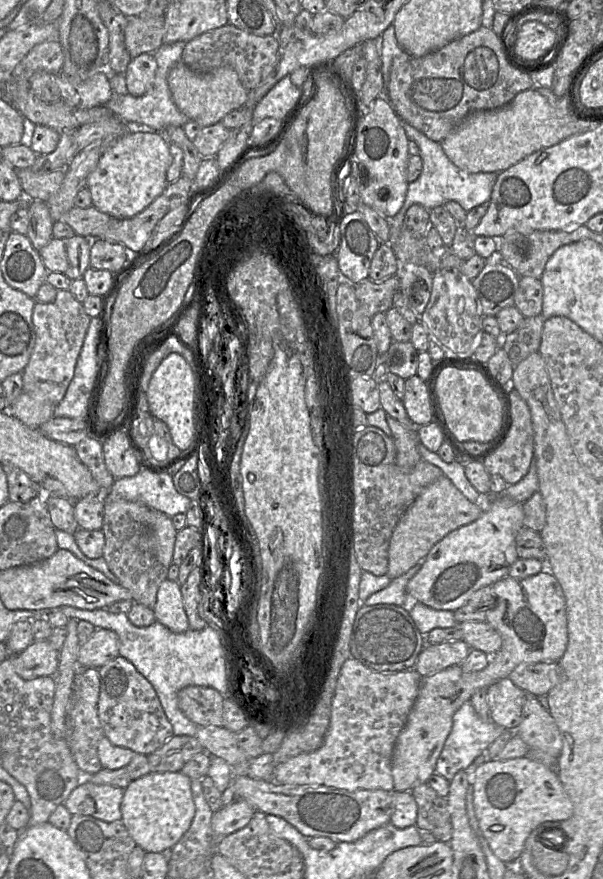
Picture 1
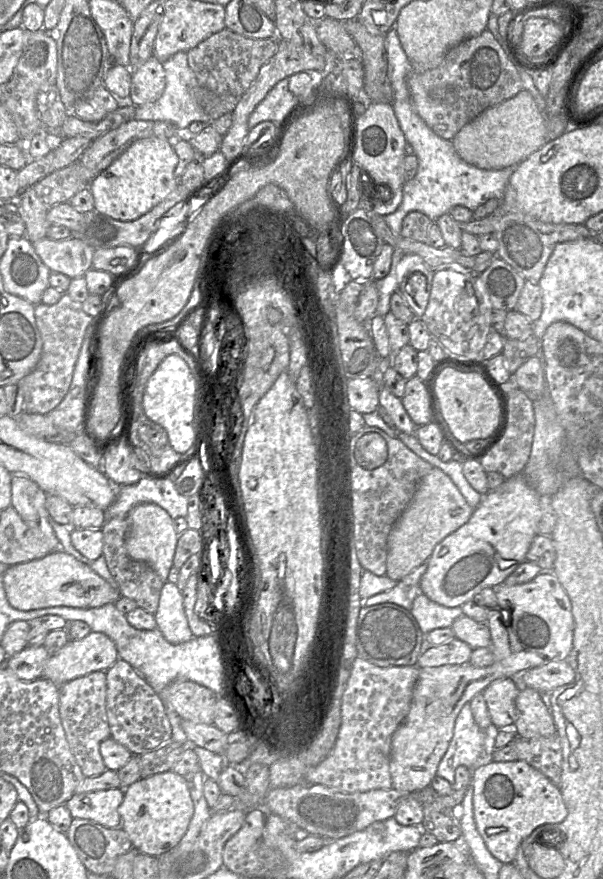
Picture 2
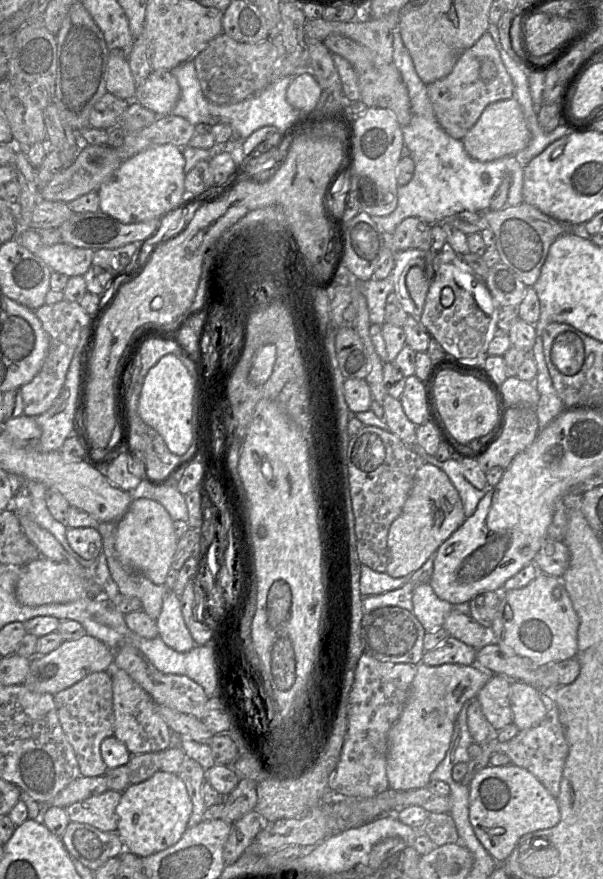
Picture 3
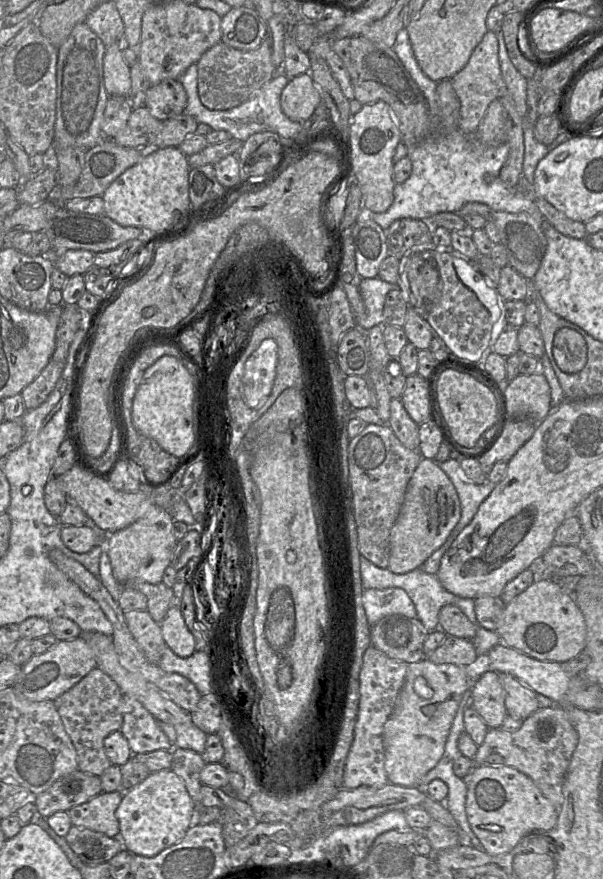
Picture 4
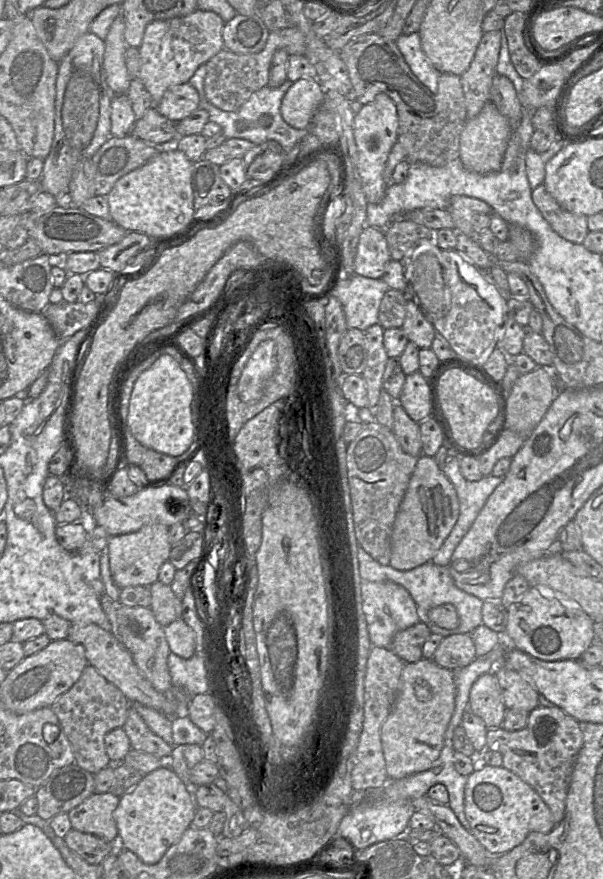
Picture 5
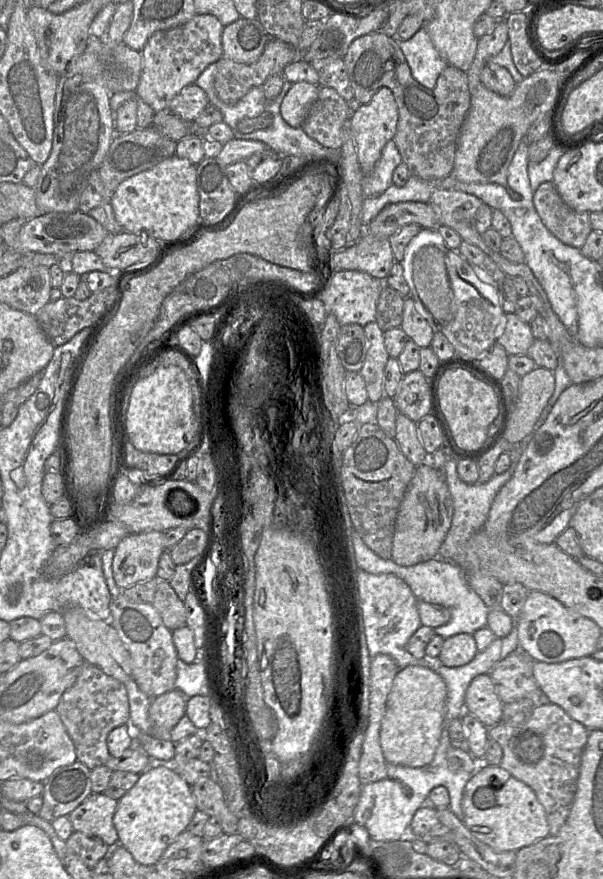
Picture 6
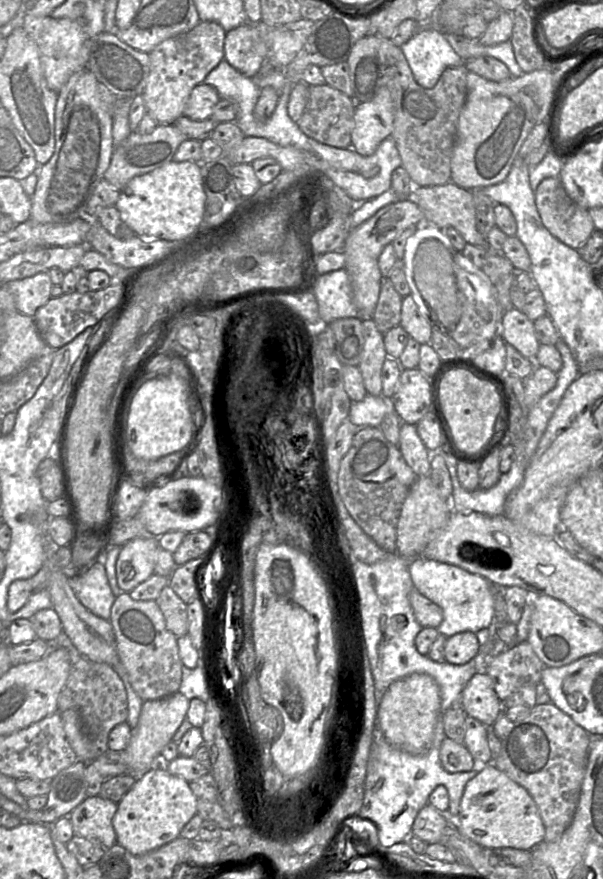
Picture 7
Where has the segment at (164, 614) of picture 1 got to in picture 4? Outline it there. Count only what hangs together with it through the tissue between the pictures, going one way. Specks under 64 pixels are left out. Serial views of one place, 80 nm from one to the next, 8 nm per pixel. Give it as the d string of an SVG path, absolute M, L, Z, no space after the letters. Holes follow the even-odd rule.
M178 604L172 606L160 624L163 640L179 657L189 657L195 652L195 639L185 624Z

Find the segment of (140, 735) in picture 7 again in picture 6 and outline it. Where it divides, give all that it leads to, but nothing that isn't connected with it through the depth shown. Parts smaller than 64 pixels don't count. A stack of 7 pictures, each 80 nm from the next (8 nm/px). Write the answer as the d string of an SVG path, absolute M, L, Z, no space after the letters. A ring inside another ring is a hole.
M178 689L168 691L152 699L149 707L149 717L155 731L171 731L186 713L188 699Z

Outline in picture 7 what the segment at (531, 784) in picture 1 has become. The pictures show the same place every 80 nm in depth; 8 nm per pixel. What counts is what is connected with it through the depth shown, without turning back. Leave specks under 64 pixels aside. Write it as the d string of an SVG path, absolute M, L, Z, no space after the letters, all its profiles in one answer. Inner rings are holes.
M493 762L467 782L456 818L456 828L482 848L532 851L545 837L539 809L529 792L498 770Z

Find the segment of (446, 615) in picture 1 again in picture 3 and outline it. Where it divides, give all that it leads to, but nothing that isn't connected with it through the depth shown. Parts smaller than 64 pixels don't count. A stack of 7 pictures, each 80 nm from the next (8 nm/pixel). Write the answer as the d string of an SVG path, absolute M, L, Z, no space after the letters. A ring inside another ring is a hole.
M423 584L414 591L413 614L424 627L426 633L436 632L442 628L445 617L453 610L470 614L469 602L452 604L440 599L430 584Z

